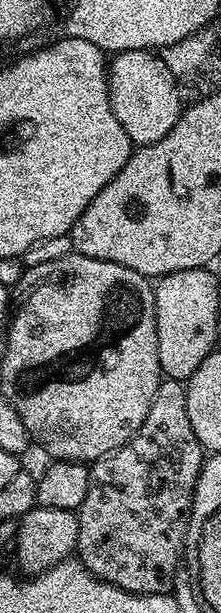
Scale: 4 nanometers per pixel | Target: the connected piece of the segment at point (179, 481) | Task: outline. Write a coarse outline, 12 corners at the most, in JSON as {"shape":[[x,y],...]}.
{"shape":[[155,399],[89,466],[77,560],[171,592],[204,450]]}

